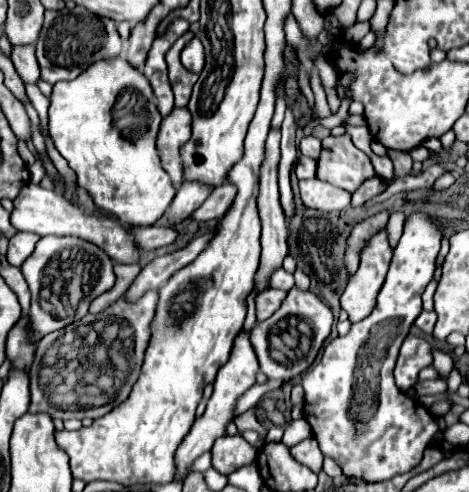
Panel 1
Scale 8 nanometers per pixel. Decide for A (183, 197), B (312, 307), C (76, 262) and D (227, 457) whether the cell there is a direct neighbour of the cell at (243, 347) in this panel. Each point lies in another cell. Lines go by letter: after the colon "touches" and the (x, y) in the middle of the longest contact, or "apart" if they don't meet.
A: apart
B: touches (253, 351)
C: apart
D: touches (215, 440)

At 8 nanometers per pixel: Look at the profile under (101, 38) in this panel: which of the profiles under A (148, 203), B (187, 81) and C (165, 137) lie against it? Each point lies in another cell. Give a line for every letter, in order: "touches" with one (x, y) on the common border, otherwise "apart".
A: touches (86, 69)
B: apart
C: apart

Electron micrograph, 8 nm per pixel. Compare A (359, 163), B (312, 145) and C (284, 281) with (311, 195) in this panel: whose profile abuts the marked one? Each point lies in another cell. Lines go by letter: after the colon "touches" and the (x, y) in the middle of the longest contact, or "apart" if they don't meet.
A: touches (333, 184)
B: apart
C: apart

